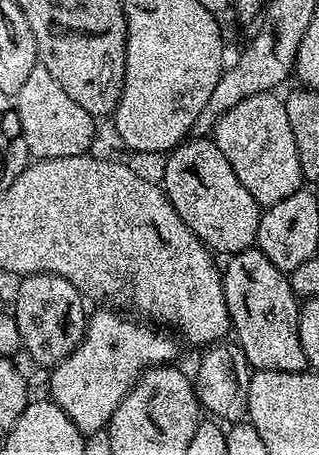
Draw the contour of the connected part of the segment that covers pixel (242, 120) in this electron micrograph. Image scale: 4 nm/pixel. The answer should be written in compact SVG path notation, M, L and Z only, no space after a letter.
M277 92L257 93L232 107L214 124L212 140L220 151L224 151L224 159L232 163L232 171L236 171L236 179L248 187L248 195L256 199L259 207L265 207L272 203L280 203L280 199L288 199L292 191L303 188L300 155L297 154L296 138L292 133L292 126L288 121L288 112L285 111L283 98Z

